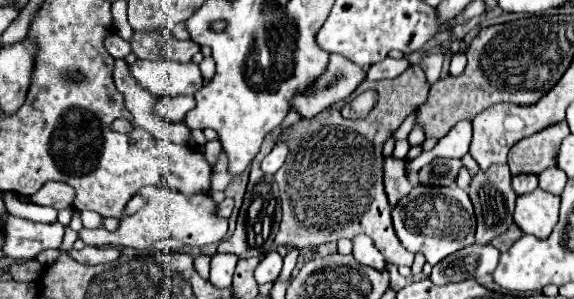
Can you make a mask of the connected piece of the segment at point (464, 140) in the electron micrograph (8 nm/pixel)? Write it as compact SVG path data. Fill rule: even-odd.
M459 121L450 131L439 140L438 144L430 151L421 153L416 159L408 163L406 177L418 179L420 169L432 162L436 157L461 159L469 152L472 139L472 121Z

